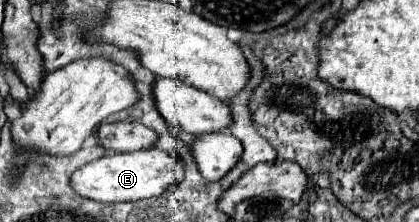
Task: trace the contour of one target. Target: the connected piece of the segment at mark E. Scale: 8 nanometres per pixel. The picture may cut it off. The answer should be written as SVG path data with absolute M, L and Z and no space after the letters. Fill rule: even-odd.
M151 147L133 153L103 155L101 159L85 163L71 175L71 189L75 189L77 195L93 201L119 203L119 201L139 201L161 195L169 185L179 183L181 179L183 179L181 159Z

